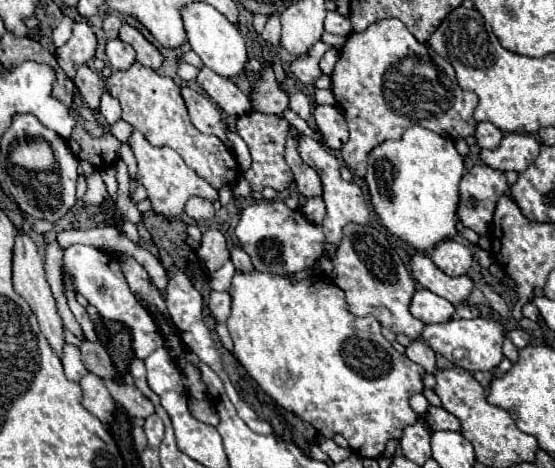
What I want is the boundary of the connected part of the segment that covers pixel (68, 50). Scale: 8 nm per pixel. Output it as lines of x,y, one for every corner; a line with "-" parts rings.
77,22
73,24
71,38
61,48
57,48
55,58
57,64
65,70
65,74
73,80
75,70
81,64
91,62
95,58
95,48
97,48
97,40
93,30
85,22

